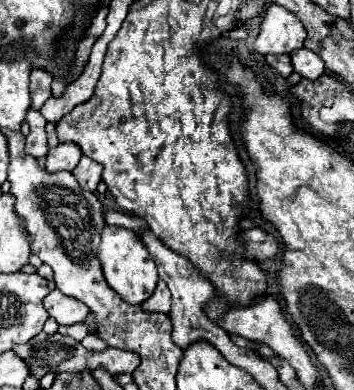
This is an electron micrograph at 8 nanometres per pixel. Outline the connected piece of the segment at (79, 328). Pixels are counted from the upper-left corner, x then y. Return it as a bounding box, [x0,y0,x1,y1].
[58,323,90,341]

